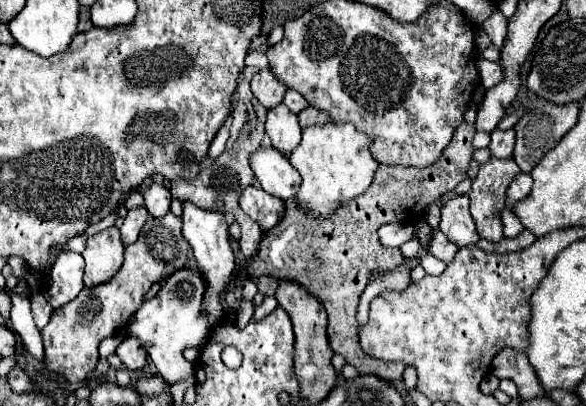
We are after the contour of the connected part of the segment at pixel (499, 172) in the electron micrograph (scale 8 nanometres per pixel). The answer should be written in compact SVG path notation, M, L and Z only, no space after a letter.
M488 159L488 163L480 165L476 179L472 181L470 197L470 213L476 221L478 235L488 241L502 239L502 221L500 211L504 207L506 189L512 179L520 173L518 165L512 159Z

